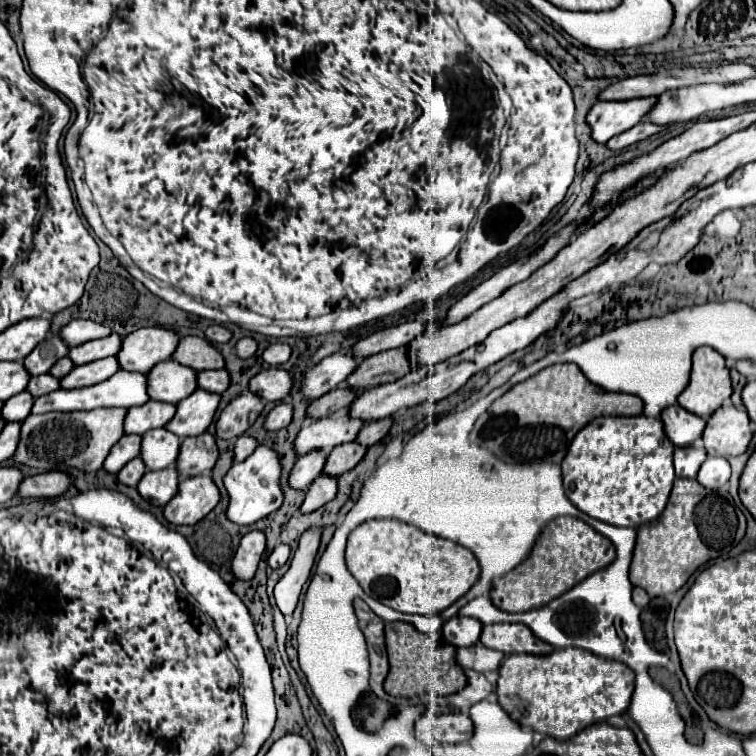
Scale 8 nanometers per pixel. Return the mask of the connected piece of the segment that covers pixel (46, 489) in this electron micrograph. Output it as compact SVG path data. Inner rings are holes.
M47 472L29 476L19 486L19 496L23 498L55 498L69 490L73 476L67 472Z

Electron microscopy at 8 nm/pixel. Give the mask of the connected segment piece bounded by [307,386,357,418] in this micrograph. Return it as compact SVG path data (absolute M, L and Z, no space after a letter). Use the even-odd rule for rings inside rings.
M339 386L327 394L323 394L321 398L313 400L307 414L309 418L323 418L323 416L331 416L333 412L337 412L339 408L349 408L351 400L355 400L357 394L355 390L347 390L345 386Z

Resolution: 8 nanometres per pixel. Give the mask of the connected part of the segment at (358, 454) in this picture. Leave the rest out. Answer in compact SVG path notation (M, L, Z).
M347 442L343 446L335 446L335 450L331 450L323 472L325 474L333 474L333 476L341 476L343 472L351 470L363 456L365 456L367 448L359 446L359 442Z

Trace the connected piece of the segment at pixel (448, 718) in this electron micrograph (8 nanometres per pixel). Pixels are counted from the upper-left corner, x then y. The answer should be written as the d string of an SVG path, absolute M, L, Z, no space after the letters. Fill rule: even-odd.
M427 710L417 722L415 734L427 746L433 746L435 742L457 744L473 736L473 722L467 714L435 714L433 710Z

